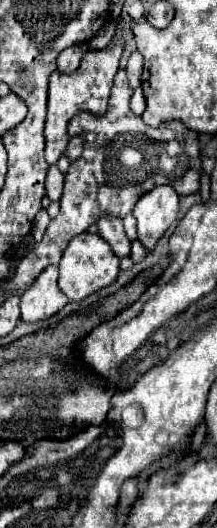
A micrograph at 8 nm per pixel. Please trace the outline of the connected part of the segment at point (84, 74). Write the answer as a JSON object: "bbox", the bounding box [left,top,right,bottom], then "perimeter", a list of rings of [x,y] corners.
{"bbox":[44,42,124,164],"perimeter":[[[112,42],[104,50],[90,50],[84,54],[80,68],[74,74],[60,74],[54,72],[50,76],[50,86],[48,86],[48,116],[46,116],[46,126],[44,126],[44,138],[46,138],[46,148],[44,156],[48,164],[56,164],[60,154],[66,150],[66,142],[70,140],[68,136],[68,120],[72,120],[79,112],[90,110],[92,114],[104,114],[106,104],[110,98],[110,88],[114,74],[118,70],[118,62],[122,56],[124,44],[122,42]]]}

